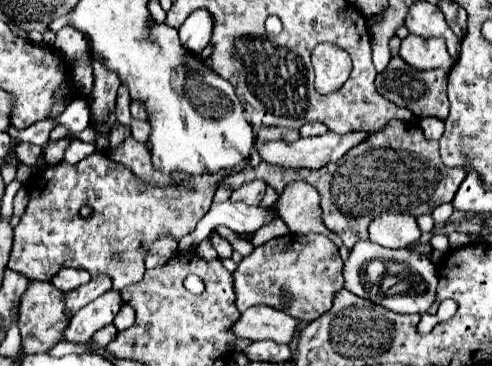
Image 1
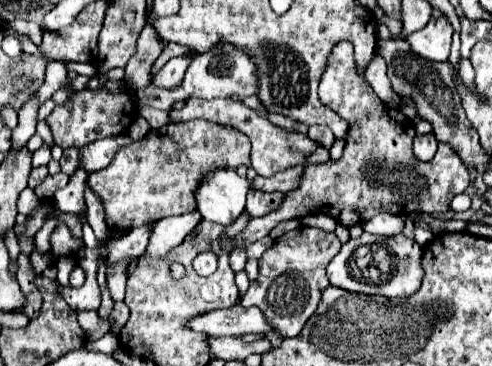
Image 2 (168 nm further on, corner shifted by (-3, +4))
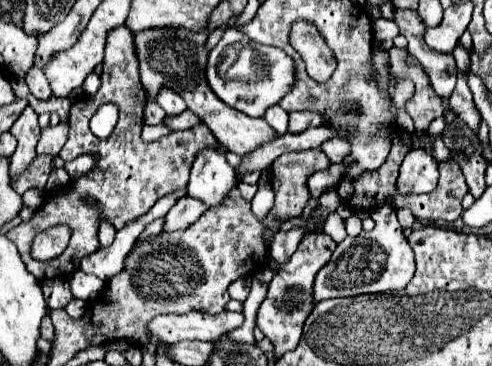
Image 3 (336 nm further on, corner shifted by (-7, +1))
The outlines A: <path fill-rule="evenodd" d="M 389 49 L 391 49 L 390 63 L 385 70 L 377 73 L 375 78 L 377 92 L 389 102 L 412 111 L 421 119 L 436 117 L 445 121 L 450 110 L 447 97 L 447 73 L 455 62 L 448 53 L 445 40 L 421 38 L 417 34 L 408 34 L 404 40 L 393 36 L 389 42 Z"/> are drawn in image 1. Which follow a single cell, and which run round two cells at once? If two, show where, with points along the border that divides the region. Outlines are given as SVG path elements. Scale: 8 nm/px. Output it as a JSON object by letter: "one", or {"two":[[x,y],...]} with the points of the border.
{"A":{"two":[[402,40],[398,46],[398,54],[410,65],[416,69],[441,68],[447,72]]}}

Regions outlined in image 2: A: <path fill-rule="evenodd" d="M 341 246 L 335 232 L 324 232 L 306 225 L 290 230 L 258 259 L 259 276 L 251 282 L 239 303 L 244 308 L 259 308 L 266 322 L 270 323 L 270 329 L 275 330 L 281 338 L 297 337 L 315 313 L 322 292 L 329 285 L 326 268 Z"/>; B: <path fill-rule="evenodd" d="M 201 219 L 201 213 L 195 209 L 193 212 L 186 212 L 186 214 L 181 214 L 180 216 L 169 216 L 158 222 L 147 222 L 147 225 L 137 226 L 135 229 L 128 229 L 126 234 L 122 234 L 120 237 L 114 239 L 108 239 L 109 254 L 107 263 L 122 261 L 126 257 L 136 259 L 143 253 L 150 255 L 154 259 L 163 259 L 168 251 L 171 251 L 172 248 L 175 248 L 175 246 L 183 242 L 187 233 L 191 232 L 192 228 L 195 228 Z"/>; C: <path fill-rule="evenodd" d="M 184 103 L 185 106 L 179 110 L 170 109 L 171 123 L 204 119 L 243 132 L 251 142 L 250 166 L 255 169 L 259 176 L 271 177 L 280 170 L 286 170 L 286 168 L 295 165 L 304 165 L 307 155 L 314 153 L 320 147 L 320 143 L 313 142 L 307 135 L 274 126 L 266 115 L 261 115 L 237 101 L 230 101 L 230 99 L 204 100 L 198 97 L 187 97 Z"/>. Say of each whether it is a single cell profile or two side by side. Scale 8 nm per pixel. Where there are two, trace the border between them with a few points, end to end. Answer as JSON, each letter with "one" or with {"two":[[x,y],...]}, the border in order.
{"A":"one","B":{"two":[[157,222],[153,226],[145,249],[146,252]]},"C":"one"}

